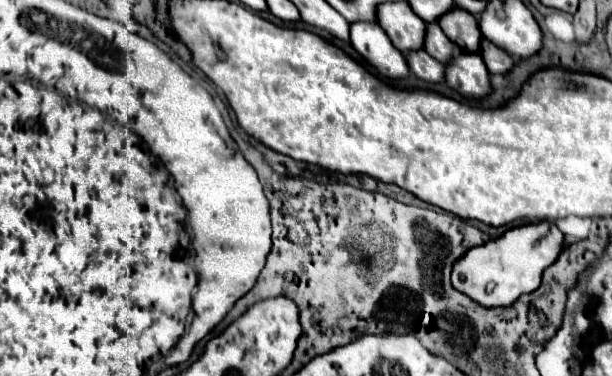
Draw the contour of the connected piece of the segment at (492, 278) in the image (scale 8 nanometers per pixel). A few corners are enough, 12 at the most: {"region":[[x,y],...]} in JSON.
{"region":[[514,227],[458,259],[452,285],[484,307],[540,287],[564,235]]}

